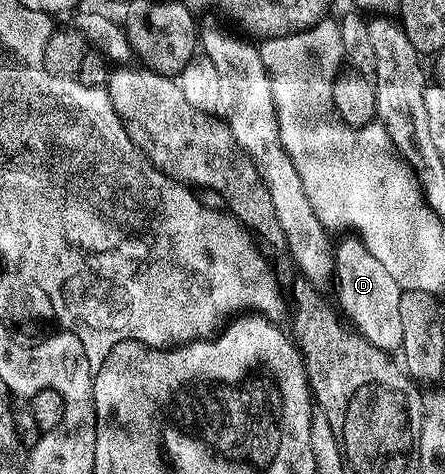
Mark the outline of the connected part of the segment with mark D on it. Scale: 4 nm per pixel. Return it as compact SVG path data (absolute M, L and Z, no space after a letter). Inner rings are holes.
M345 236L337 246L337 298L345 309L347 317L353 321L352 329L375 350L400 351L403 340L403 324L399 321L399 300L401 287L391 280L391 272L367 252L367 248L356 236Z

